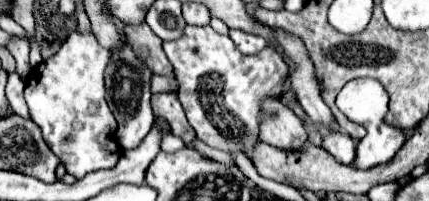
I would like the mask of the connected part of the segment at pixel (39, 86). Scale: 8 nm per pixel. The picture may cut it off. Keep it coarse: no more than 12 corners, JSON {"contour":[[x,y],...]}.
{"contour":[[73,31],[25,101],[77,179],[121,157],[105,101],[111,53]]}

